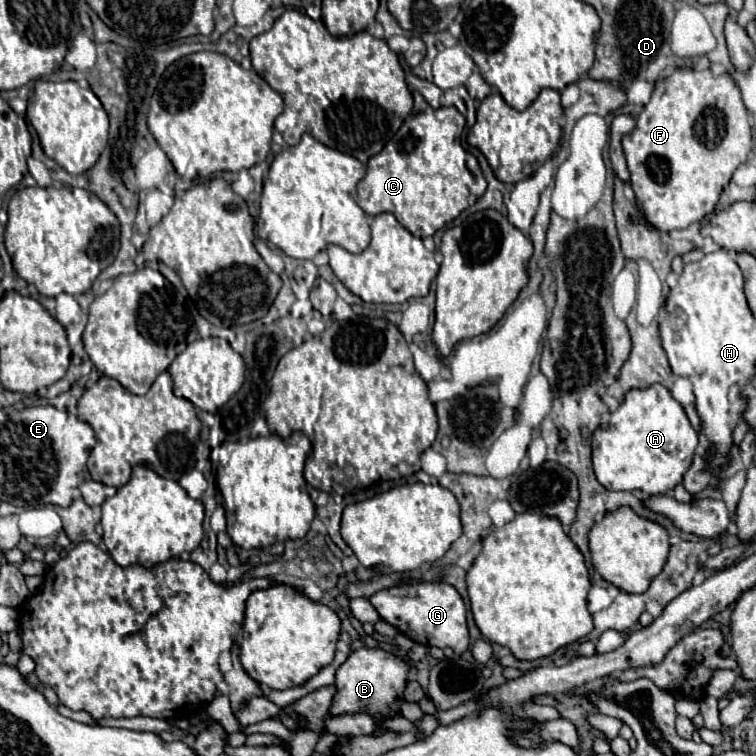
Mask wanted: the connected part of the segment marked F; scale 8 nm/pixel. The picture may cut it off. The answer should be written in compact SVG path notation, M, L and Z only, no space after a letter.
M676 69L670 77L656 83L650 103L636 117L634 131L624 135L622 147L644 221L650 221L660 231L686 229L688 225L702 221L714 211L734 169L742 165L752 151L752 127L736 81L730 75L714 77L710 69Z

